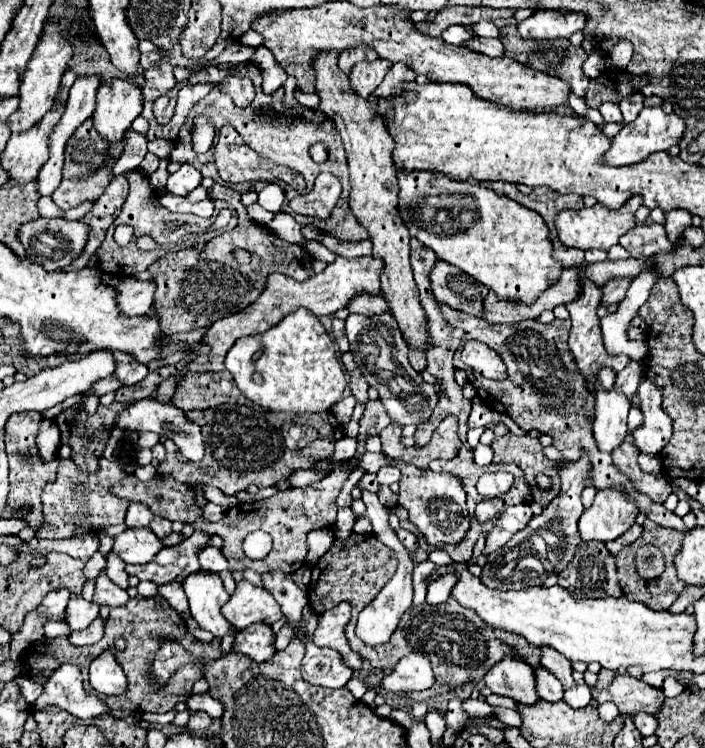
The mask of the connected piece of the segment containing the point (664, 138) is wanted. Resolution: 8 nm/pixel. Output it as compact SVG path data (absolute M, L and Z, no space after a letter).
M644 108L638 118L630 124L624 124L624 128L610 138L610 148L604 152L604 164L608 166L628 166L646 160L652 152L668 150L674 146L686 130L684 120L676 114L664 114L662 108Z

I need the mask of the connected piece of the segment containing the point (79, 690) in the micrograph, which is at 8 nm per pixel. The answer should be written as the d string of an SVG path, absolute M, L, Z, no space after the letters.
M62 664L56 668L56 672L52 672L52 676L44 682L42 696L34 702L32 708L38 710L48 704L56 704L58 708L64 708L78 718L92 718L110 710L96 696L84 692L80 668L74 664Z

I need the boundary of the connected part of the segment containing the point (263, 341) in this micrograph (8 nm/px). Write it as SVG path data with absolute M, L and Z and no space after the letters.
M298 308L284 316L276 326L260 336L244 336L236 340L226 356L226 370L234 376L246 398L272 412L328 412L342 398L346 388L346 374L336 356L332 338L320 320L306 308Z

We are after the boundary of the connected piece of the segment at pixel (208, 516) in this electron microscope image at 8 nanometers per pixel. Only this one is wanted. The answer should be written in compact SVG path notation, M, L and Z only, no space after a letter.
M206 504L206 506L202 508L202 518L208 520L208 522L216 522L216 520L220 520L222 516L224 516L224 508L220 508L220 506L216 506L216 504Z

